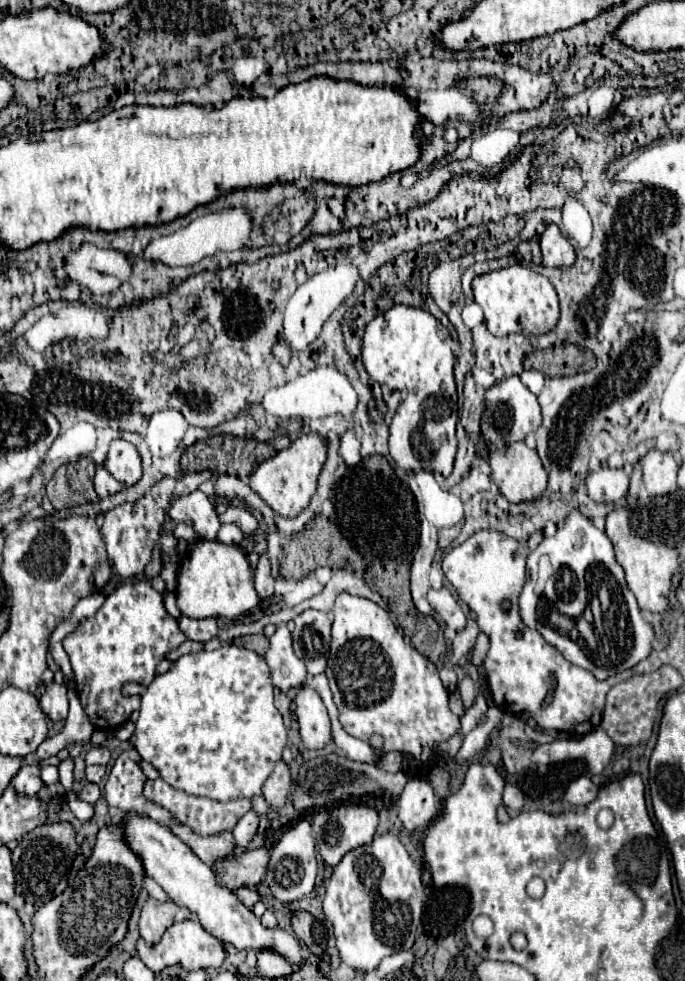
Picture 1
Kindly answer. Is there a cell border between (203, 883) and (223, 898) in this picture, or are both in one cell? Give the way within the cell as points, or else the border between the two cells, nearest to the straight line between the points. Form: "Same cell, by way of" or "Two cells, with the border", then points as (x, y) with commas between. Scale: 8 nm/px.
Same cell, by way of (215, 890)

